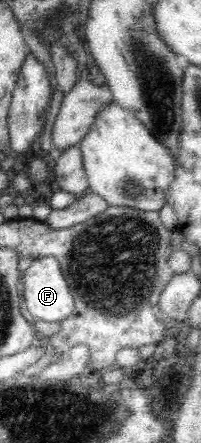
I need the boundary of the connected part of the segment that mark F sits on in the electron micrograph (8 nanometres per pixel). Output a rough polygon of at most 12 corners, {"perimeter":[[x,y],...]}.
{"perimeter":[[55,257],[33,260],[20,291],[33,319],[64,321],[74,297]]}

